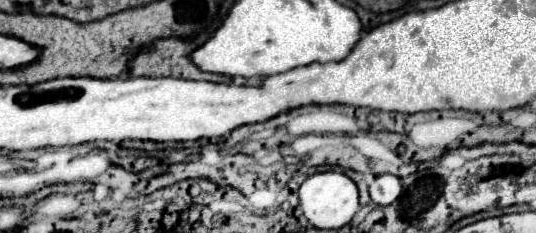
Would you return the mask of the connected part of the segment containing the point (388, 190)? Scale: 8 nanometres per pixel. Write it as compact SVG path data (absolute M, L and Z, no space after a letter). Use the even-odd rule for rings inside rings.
M379 175L369 185L369 195L377 205L391 205L401 195L401 181L395 175Z

